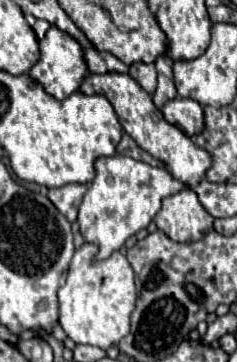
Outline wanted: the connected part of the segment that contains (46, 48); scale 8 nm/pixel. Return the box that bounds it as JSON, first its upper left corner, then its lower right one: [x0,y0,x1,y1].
[29,28,87,100]

